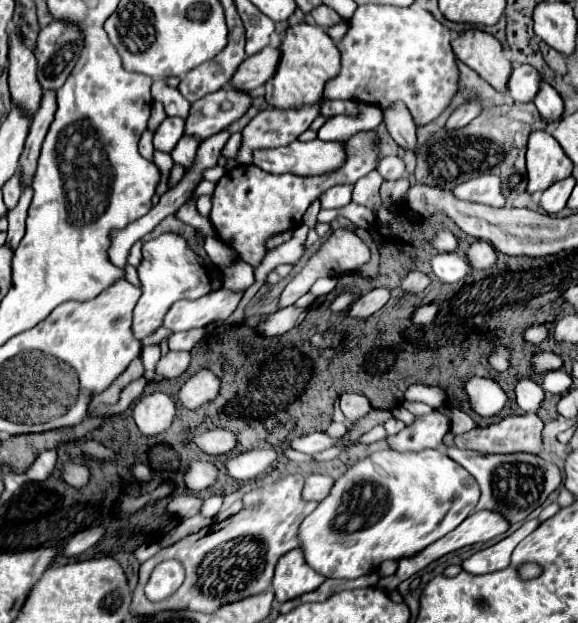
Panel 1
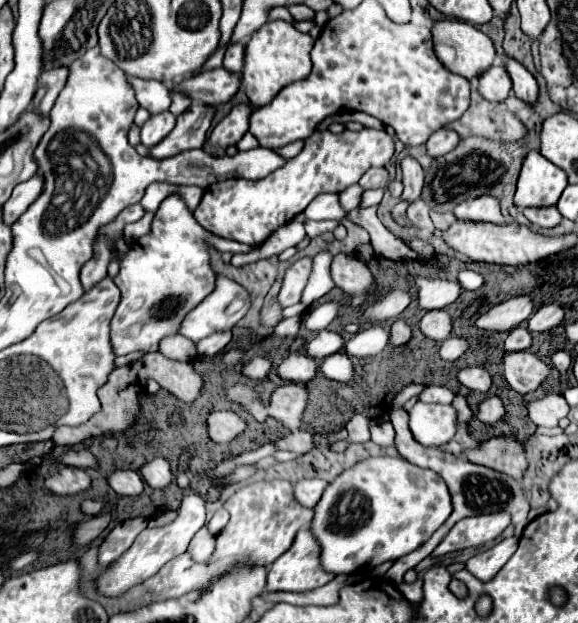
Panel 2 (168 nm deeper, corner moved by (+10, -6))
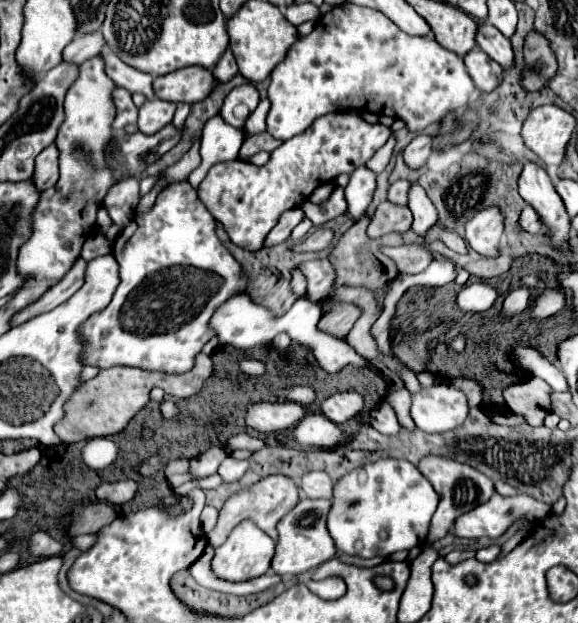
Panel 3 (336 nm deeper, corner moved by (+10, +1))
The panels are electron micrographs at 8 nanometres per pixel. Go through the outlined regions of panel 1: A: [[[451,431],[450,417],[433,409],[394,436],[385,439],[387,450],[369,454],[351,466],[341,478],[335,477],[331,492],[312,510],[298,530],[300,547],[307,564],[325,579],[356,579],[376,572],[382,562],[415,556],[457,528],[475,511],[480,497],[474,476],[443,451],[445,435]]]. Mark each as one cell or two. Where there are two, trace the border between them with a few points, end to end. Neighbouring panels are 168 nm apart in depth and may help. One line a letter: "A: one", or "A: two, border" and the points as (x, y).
A: two, border (388, 448), (397, 451), (416, 451), (428, 448), (442, 449)

